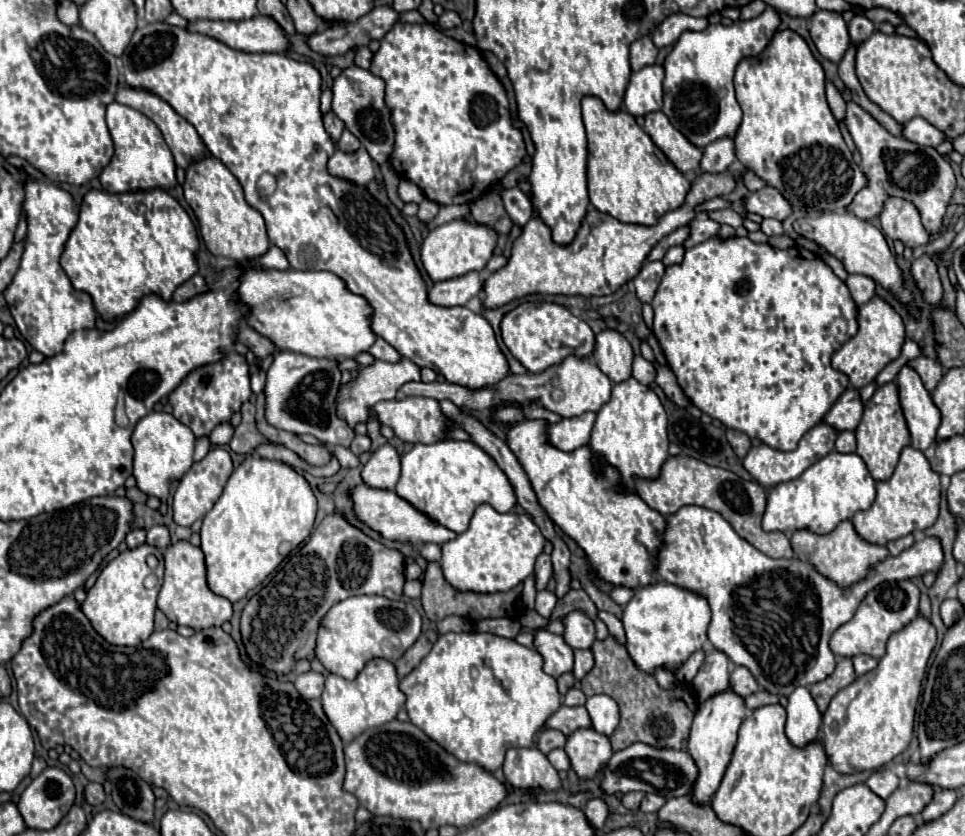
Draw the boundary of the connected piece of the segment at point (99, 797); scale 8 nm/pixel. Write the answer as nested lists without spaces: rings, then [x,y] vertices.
[[[89,782],[89,784],[85,786],[85,800],[87,800],[91,806],[99,806],[99,804],[105,800],[103,786],[97,784],[97,782]]]

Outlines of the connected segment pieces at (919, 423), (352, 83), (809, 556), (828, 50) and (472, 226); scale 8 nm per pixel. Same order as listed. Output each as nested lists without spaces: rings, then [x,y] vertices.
[[[903,366],[897,376],[897,386],[903,414],[911,432],[911,446],[925,452],[935,444],[935,434],[941,424],[941,412],[933,404],[931,394],[925,390],[919,374],[913,368]]]
[[[359,66],[343,70],[333,82],[333,112],[343,120],[345,128],[359,138],[363,148],[367,148],[369,156],[377,164],[389,160],[389,154],[393,152],[395,134],[393,134],[393,124],[389,122],[389,108],[385,106],[383,78],[377,78],[375,74]]]
[[[843,520],[835,530],[831,530],[829,534],[815,534],[811,530],[795,530],[791,534],[791,546],[795,550],[795,556],[811,562],[823,576],[831,578],[833,582],[837,582],[839,586],[851,586],[853,582],[859,582],[867,576],[869,568],[875,566],[877,562],[887,558],[887,548],[879,546],[879,544],[871,544],[865,542],[853,528],[853,524],[849,520]]]
[[[817,10],[811,18],[811,38],[819,54],[831,62],[841,62],[845,50],[851,46],[849,30],[841,14],[829,10]]]
[[[453,220],[453,222],[441,224],[429,232],[429,236],[425,238],[425,242],[421,246],[421,260],[423,260],[427,274],[435,282],[457,278],[457,276],[463,276],[473,270],[481,272],[485,268],[485,264],[489,262],[489,258],[493,256],[497,238],[499,238],[499,234],[487,224],[477,224],[473,220]]]

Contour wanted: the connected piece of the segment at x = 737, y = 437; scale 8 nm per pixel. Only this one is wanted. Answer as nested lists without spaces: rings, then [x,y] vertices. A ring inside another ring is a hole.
[[[727,430],[727,440],[729,440],[729,444],[733,446],[735,454],[737,454],[739,458],[745,458],[745,454],[747,454],[749,448],[751,448],[749,436],[743,434],[743,432],[739,432],[739,430]]]

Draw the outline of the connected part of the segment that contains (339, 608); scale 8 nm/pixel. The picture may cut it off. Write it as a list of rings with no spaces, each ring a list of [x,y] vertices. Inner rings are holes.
[[[353,596],[331,606],[317,630],[315,656],[323,668],[341,678],[353,680],[367,660],[379,656],[395,662],[419,638],[421,616],[413,604],[385,596]]]

